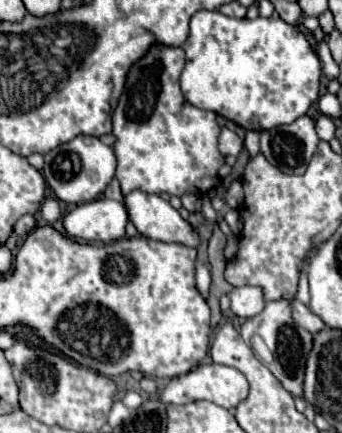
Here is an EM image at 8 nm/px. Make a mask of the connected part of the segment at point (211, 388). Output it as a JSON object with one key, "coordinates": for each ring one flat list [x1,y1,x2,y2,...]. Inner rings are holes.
{"coordinates":[[209,363,209,365,199,365,197,369,171,379,165,391,159,395,159,399,163,403,191,403,191,401,207,399,225,409,231,409,231,407,237,407,247,397,247,393,249,393,249,383,241,371,237,371,235,367]]}

